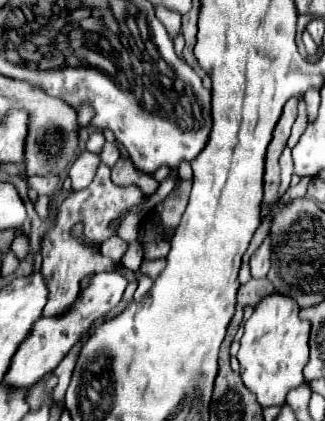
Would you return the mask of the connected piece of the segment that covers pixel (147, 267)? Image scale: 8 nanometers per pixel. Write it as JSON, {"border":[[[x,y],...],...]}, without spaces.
{"border":[[[143,259],[140,267],[140,272],[147,275],[152,280],[155,280],[158,275],[165,269],[166,259],[156,259],[152,261],[147,261]]]}

